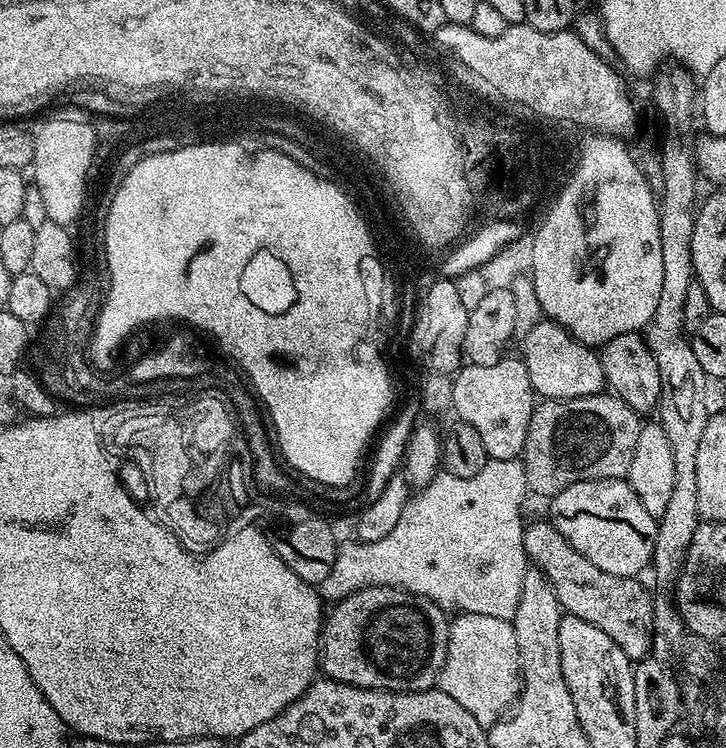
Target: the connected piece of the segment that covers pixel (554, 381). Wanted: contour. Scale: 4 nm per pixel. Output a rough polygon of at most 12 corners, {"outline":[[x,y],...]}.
{"outline":[[542,318],[522,338],[537,397],[605,391],[599,355]]}

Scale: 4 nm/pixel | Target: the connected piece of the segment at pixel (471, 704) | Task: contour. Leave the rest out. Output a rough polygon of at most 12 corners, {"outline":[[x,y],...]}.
{"outline":[[460,614],[439,687],[485,726],[518,699],[512,623]]}

